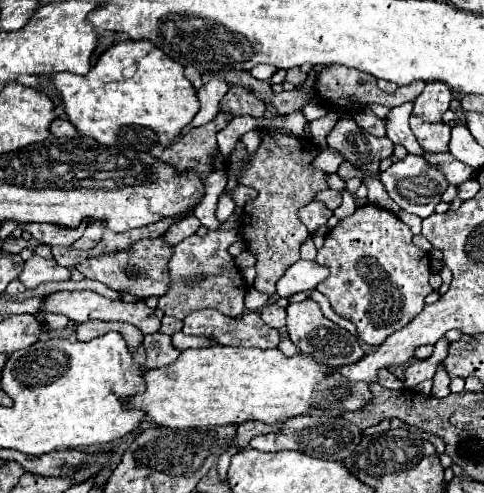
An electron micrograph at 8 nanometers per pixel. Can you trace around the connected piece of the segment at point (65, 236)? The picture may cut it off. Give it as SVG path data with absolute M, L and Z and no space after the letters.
M27 223L27 225L23 225L23 229L29 231L33 239L37 239L45 245L73 247L73 243L83 235L85 225L75 231L63 231L63 227L51 227L51 225L43 225L43 223Z

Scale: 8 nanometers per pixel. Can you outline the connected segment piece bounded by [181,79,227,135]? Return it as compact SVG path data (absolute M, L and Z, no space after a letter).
M211 79L209 83L205 83L199 91L197 97L201 101L201 109L195 115L195 119L191 121L189 127L185 127L181 131L181 135L188 133L193 127L201 127L205 123L209 123L211 119L215 119L215 115L219 113L219 101L223 99L223 95L227 93L227 83L221 79Z

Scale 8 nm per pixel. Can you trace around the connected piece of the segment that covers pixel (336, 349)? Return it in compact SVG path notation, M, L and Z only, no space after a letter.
M307 299L303 303L291 303L287 307L287 333L289 333L291 341L295 341L295 345L301 349L301 353L313 355L315 361L319 361L331 369L357 363L359 359L365 357L365 351L361 349L357 337L351 335L349 331L337 327L333 321L325 319L319 305L313 299Z

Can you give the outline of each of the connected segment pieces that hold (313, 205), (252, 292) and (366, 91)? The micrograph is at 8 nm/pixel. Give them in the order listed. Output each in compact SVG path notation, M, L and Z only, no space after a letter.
M311 201L311 203L305 205L303 209L299 209L299 215L297 215L297 217L301 219L301 223L307 227L309 235L313 237L315 231L317 231L319 227L323 227L323 225L329 221L331 215L333 215L333 211L327 211L327 207L323 207L323 203Z
M249 287L249 291L247 291L247 295L245 295L245 307L249 309L249 311L259 311L259 309L263 309L267 303L269 303L269 295L265 295L265 293L259 293L255 287Z
M327 65L319 75L317 75L317 83L315 83L315 91L317 91L317 97L323 99L329 107L337 109L337 107L343 111L359 111L363 109L365 105L371 105L371 103L379 103L379 105L387 105L387 107L397 107L405 101L415 101L417 95L423 91L425 83L411 83L411 85L403 85L403 87L397 87L395 93L385 93L381 91L377 86L377 78L373 75L367 75L363 71L356 69L343 67L343 65Z

